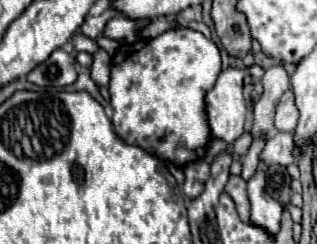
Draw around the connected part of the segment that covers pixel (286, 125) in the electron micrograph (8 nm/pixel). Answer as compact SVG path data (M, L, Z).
M287 90L283 94L283 98L279 100L277 112L275 112L275 128L277 128L277 132L293 132L295 130L297 120L299 120L299 112L297 112L293 100L295 98L293 98L291 90Z

